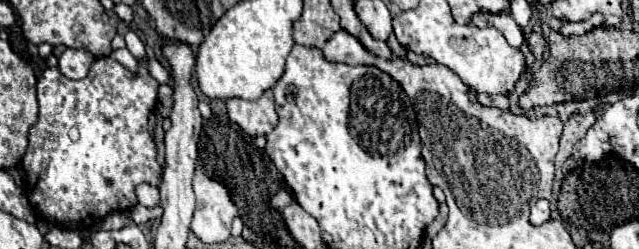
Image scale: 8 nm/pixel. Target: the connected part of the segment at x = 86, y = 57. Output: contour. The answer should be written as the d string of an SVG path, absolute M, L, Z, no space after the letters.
M66 49L58 61L60 71L68 79L84 79L86 71L92 65L92 53L86 49Z

